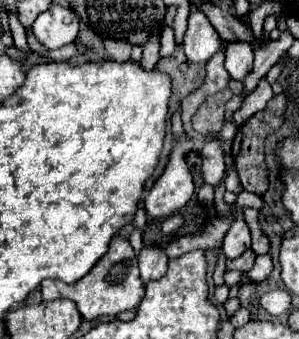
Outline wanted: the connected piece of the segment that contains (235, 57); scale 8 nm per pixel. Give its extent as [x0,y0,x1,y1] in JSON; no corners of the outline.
[224,43,254,75]

